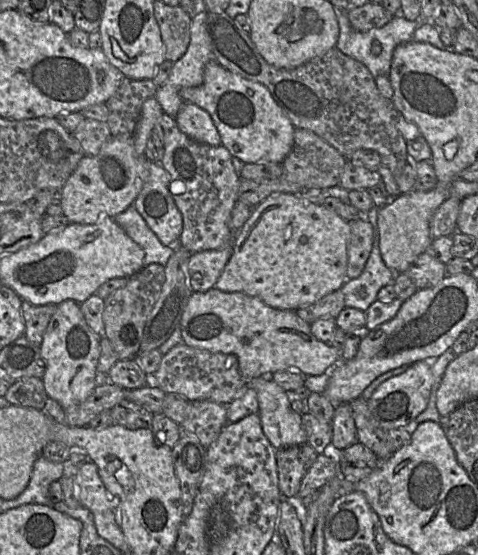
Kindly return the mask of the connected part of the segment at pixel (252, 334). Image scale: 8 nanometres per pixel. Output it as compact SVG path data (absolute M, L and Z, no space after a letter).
M216 287L206 292L193 292L185 306L179 327L182 343L210 352L235 355L244 381L269 377L278 371L297 371L305 377L320 376L329 373L341 360L340 352L318 340L311 332L311 325L302 320L296 311L272 308L259 298L241 292L223 292Z

